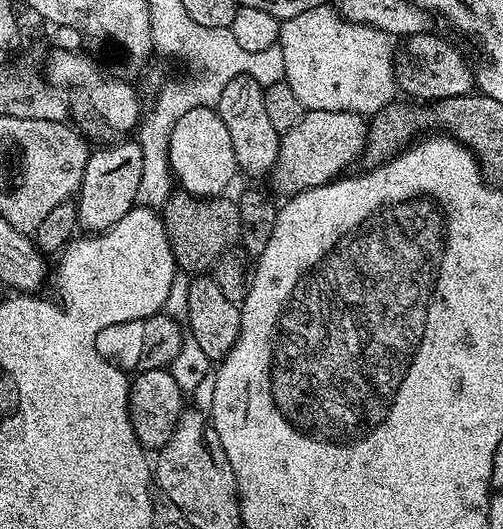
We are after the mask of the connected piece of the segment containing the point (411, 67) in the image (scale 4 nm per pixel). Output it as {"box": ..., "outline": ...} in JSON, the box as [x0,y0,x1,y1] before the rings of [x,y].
{"box":[394,32,474,100],"outline":[[[421,32],[407,35],[403,39],[404,47],[397,49],[394,54],[394,65],[396,67],[396,84],[401,91],[409,94],[412,100],[439,100],[441,98],[453,98],[459,94],[470,94],[474,90],[474,70],[468,67],[468,62],[442,38],[434,34]]]}

